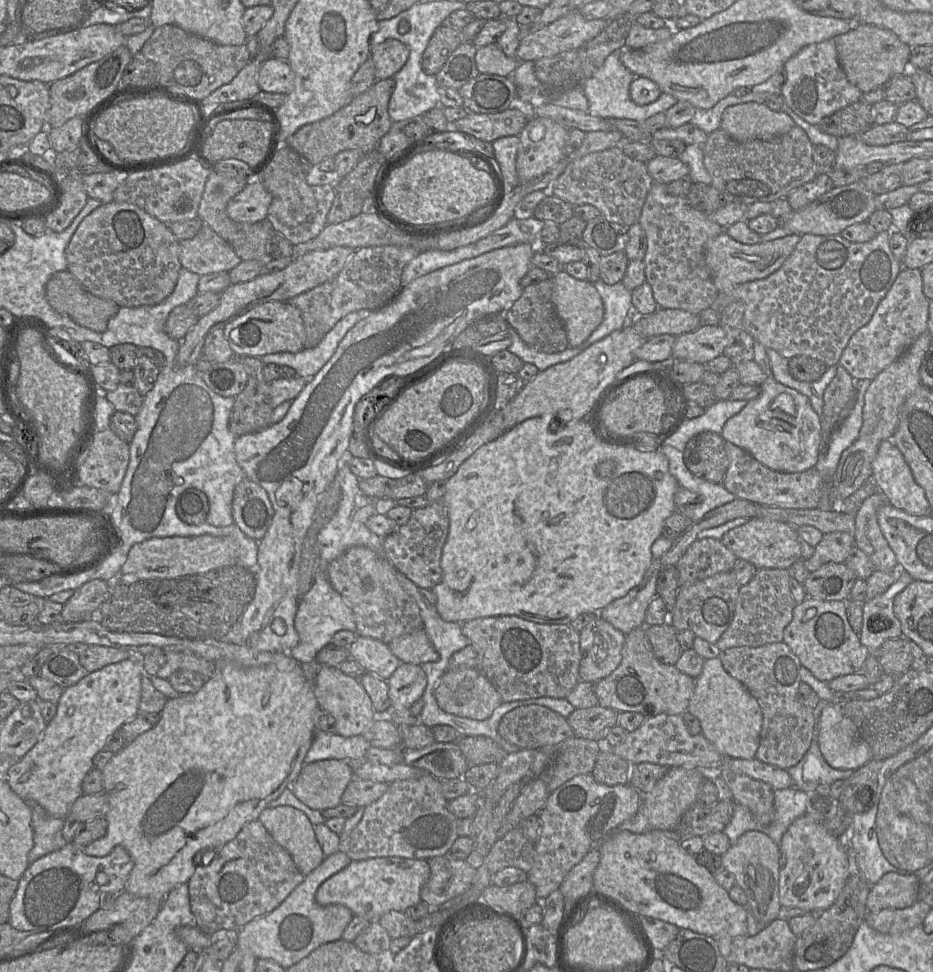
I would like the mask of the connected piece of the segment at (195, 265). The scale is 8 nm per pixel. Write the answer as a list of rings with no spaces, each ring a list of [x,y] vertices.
[[[203,222],[200,231],[191,239],[179,241],[179,246],[182,267],[200,276],[229,272],[242,261],[232,246]]]

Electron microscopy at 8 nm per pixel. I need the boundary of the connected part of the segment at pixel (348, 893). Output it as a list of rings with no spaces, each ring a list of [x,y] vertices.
[[[377,857],[352,860],[349,865],[319,886],[315,900],[321,906],[342,904],[349,908],[354,916],[376,921],[389,911],[404,912],[407,908],[420,903],[420,891],[429,877],[430,866],[427,859]]]

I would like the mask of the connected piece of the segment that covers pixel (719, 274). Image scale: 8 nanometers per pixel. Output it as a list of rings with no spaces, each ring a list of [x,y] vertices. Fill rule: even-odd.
[[[723,231],[708,240],[705,245],[705,261],[718,292],[729,292],[740,284],[763,279],[774,273],[793,252],[802,235],[790,234],[749,245],[736,241]]]

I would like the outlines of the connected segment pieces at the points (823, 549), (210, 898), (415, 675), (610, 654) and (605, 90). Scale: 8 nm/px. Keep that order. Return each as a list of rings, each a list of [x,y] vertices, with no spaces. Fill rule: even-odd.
[[[831,532],[823,534],[812,557],[808,560],[802,559],[802,562],[810,573],[828,562],[844,563],[854,545],[855,539],[849,533]]]
[[[259,819],[253,820],[246,823],[238,835],[216,854],[212,852],[208,864],[196,866],[188,881],[191,911],[197,927],[208,935],[220,929],[239,930],[254,918],[277,908],[304,879],[290,854],[273,839]]]
[[[402,663],[387,680],[392,709],[410,708],[420,700],[427,687],[427,676],[421,665]]]
[[[596,616],[579,634],[580,681],[596,684],[620,665],[626,635],[600,616]]]
[[[622,49],[613,51],[592,77],[583,80],[582,89],[588,100],[589,114],[604,119],[631,119],[642,122],[657,113],[666,112],[678,102],[672,95],[662,93],[652,103],[636,104],[630,97],[630,85],[635,75],[623,65],[621,61],[622,51]]]

